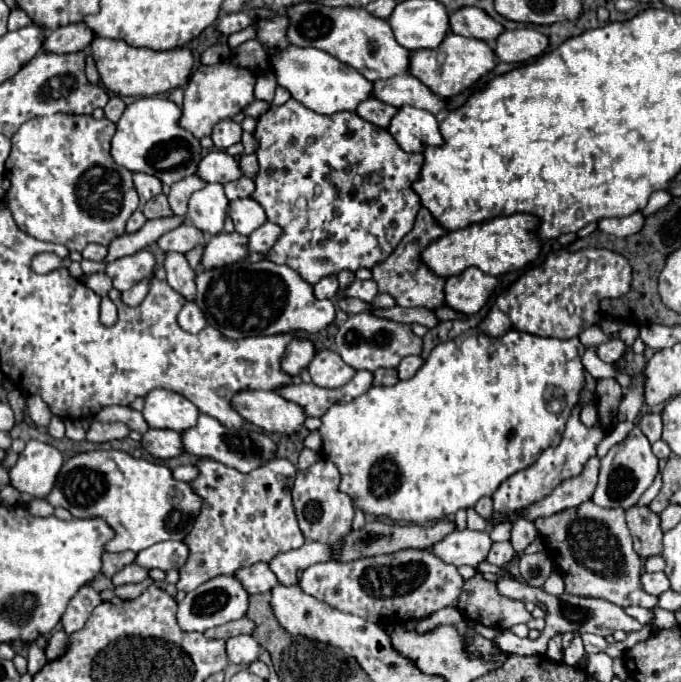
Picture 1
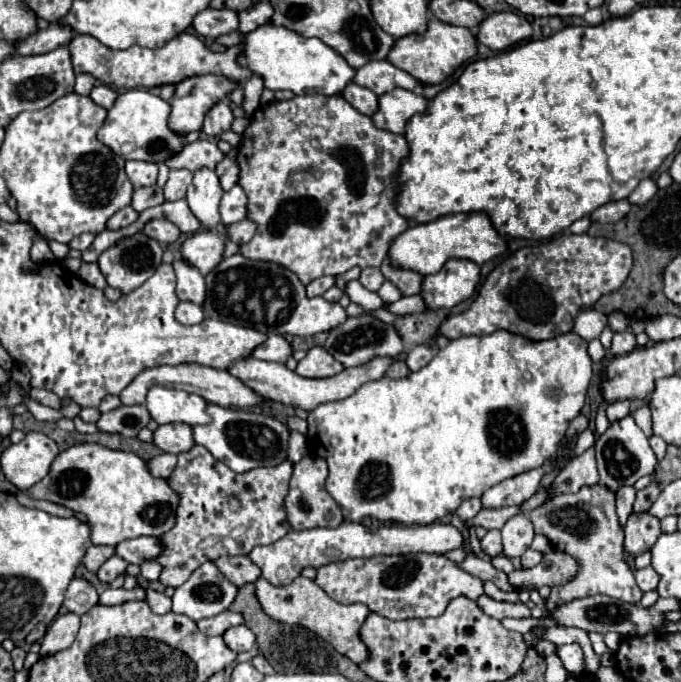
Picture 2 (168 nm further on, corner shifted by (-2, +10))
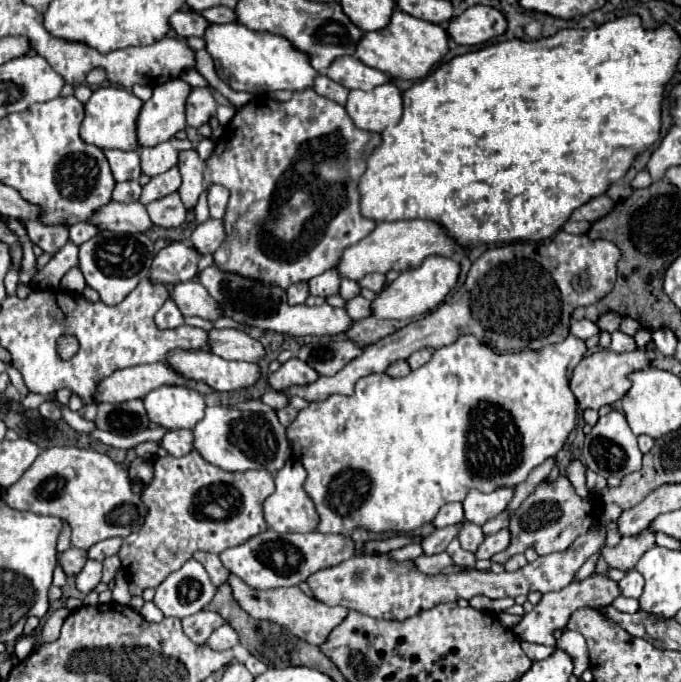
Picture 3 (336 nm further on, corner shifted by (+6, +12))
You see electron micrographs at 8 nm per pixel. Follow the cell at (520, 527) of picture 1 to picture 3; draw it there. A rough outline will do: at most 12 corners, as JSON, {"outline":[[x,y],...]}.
{"outline":[[507,528],[487,536],[477,548],[477,560],[491,558],[509,546]]}

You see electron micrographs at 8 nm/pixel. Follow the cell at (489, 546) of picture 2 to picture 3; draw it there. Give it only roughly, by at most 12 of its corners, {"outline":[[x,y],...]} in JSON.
{"outline":[[463,520],[457,540],[475,552],[485,540],[479,526]]}

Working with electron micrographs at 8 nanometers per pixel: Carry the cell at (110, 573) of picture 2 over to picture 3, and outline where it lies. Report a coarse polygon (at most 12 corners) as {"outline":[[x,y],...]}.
{"outline":[[87,560],[75,580],[77,590],[91,592],[101,582],[101,562]]}

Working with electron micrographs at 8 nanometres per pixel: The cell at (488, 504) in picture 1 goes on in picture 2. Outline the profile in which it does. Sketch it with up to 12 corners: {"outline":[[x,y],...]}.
{"outline":[[467,498],[457,508],[463,520],[475,518],[483,506],[479,498]]}

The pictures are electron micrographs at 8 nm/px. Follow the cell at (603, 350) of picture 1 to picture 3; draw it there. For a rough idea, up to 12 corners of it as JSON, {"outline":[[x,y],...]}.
{"outline":[[613,332],[613,352],[631,352],[637,348],[633,336]]}

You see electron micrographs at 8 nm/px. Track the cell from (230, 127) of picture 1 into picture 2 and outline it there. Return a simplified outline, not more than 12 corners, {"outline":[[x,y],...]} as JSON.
{"outline":[[221,100],[207,112],[203,132],[207,136],[231,130],[233,112]]}

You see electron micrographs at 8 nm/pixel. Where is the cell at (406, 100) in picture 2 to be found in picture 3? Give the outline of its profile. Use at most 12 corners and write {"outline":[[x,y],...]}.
{"outline":[[391,82],[351,90],[345,110],[357,128],[383,132],[401,120]]}

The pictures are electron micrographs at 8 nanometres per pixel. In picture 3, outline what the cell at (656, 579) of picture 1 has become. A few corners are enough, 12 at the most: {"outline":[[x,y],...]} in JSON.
{"outline":[[629,570],[619,580],[621,594],[639,598],[643,592],[643,576]]}

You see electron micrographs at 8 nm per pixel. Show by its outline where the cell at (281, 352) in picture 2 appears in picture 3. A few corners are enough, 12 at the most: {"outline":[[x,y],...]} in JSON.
{"outline":[[211,328],[209,352],[257,362],[263,346],[235,328]]}

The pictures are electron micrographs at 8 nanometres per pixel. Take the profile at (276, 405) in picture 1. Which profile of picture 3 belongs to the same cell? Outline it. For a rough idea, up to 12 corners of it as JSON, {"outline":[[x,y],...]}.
{"outline":[[163,362],[115,370],[99,382],[93,404],[143,398],[161,384],[207,384],[183,380]]}

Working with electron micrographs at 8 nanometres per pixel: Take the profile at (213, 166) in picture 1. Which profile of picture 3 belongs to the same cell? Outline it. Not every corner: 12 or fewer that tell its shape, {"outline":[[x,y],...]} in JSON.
{"outline":[[171,138],[139,150],[141,172],[149,178],[177,164],[189,140]]}

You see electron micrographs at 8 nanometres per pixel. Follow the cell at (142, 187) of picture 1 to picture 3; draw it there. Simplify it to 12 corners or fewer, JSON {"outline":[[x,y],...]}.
{"outline":[[103,150],[117,182],[141,176],[137,150]]}

